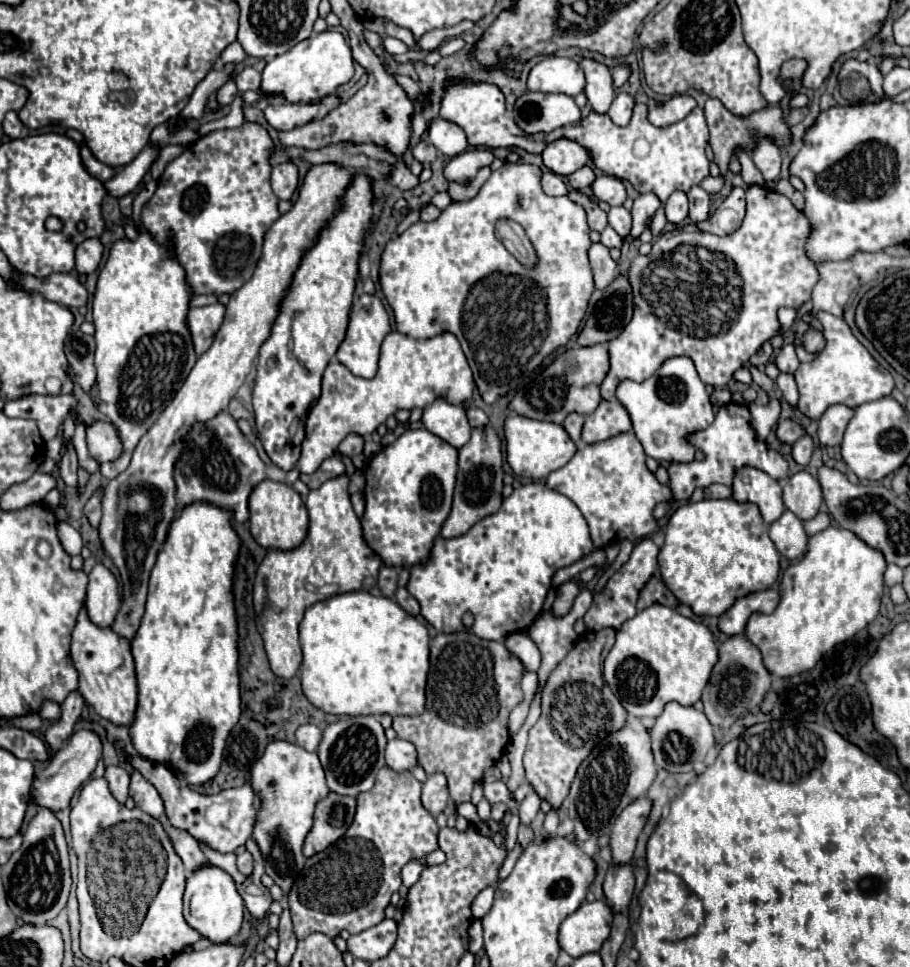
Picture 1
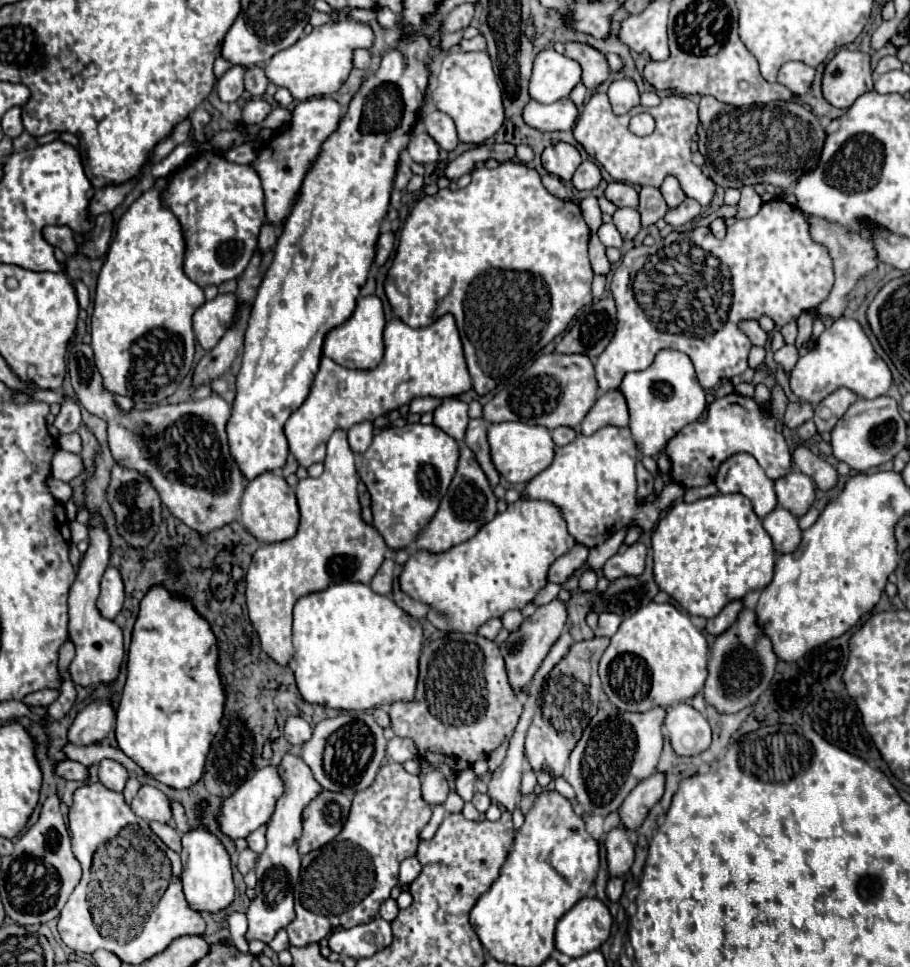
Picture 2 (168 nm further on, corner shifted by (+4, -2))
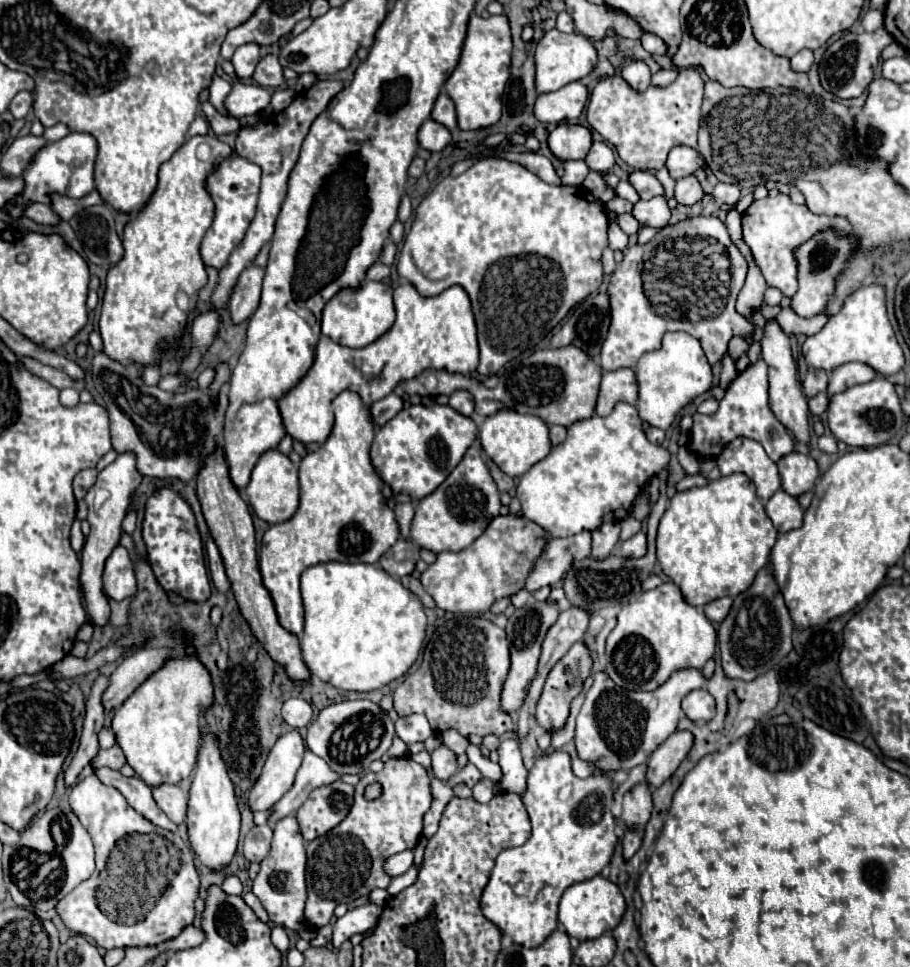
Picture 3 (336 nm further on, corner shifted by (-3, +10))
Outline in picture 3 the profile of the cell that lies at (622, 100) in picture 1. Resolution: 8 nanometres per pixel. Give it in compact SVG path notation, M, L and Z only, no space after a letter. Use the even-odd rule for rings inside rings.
M633 61L633 63L625 65L621 71L621 77L637 91L645 91L651 83L651 71L645 65L645 61Z

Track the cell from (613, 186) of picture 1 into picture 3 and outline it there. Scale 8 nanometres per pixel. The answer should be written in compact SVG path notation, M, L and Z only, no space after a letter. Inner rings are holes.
M633 171L629 175L629 181L639 191L641 199L651 199L655 195L665 195L665 189L661 187L661 183L657 181L657 177L651 171Z

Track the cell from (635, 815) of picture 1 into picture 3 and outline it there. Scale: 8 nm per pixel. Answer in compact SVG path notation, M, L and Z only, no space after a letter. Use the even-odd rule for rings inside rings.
M683 729L669 735L669 739L665 739L665 743L661 743L647 761L647 783L651 787L659 787L661 783L665 783L675 773L685 755L691 751L691 747L693 747L691 731Z

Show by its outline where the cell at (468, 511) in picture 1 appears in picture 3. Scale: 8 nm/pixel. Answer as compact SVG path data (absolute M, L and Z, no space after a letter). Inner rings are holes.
M473 445L451 475L433 493L417 501L409 537L421 549L429 549L433 553L461 551L485 531L489 521L499 515L499 509L501 501L495 481L481 457L481 451Z

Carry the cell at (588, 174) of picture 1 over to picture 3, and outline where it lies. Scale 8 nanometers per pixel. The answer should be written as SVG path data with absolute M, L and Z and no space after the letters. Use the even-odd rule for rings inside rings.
M595 141L593 147L591 147L591 151L589 151L589 155L587 155L587 159L585 159L585 163L587 163L589 169L593 169L593 171L607 173L607 171L615 165L615 155L613 155L613 151L609 149L607 143Z

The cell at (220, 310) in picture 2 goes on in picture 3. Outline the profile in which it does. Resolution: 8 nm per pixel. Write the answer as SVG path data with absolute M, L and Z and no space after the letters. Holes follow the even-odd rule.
M249 267L241 273L239 283L233 289L233 295L229 299L227 309L231 311L231 317L235 323L245 321L255 313L259 307L259 297L261 297L261 283L263 283L265 269L263 267Z

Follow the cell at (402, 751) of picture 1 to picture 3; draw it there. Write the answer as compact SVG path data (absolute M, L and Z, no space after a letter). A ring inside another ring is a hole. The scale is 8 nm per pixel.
M425 715L399 717L395 721L395 731L397 731L397 737L401 737L407 745L425 741L429 735L433 735L433 729L429 727L429 721L425 719Z

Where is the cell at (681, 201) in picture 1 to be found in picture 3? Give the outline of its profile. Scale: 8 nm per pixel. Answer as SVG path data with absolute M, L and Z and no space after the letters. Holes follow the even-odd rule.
M677 145L677 147L673 147L673 151L669 151L665 167L669 169L673 179L681 179L681 177L695 173L697 169L705 169L707 165L705 165L705 161L697 149Z

